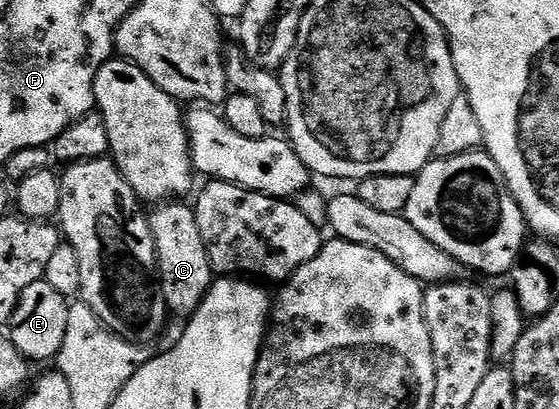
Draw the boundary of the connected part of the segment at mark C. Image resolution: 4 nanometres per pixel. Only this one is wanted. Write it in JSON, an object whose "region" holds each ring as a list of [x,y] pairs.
{"region":[[[163,202],[150,209],[151,233],[159,259],[159,281],[165,294],[167,311],[172,317],[189,318],[201,306],[216,279],[211,269],[209,254],[205,250],[205,238],[201,238],[201,226],[197,226],[195,209],[187,202]]]}

